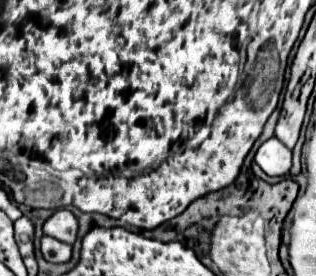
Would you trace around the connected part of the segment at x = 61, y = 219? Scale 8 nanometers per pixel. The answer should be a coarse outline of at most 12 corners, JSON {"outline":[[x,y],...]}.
{"outline":[[61,208],[43,224],[43,234],[73,244],[77,218]]}

